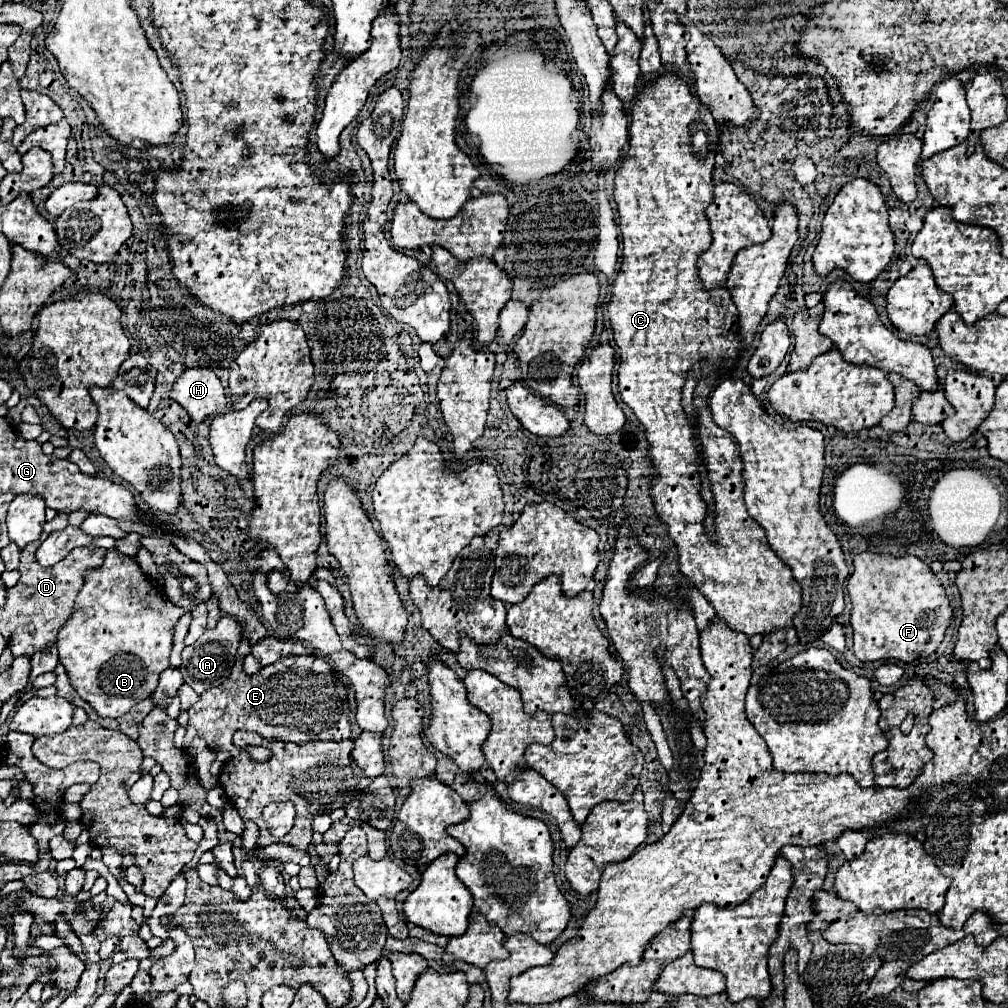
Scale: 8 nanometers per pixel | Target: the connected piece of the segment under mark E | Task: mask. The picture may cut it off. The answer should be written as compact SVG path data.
M298 655L298 657L282 657L280 661L262 667L254 675L246 675L242 671L242 659L236 659L228 681L220 687L212 687L202 693L200 701L188 709L192 725L198 731L212 751L230 751L234 753L232 735L236 731L252 731L266 739L292 741L292 743L308 743L308 741L344 741L352 737L350 731L350 707L348 707L348 689L346 679L322 657L316 655Z

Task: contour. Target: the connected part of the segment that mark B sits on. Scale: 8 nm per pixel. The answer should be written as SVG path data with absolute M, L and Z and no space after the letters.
M110 549L104 555L104 565L88 569L84 587L76 597L72 617L56 635L56 647L60 663L66 667L72 687L78 695L90 703L90 707L100 717L122 717L136 703L150 697L156 691L158 677L164 669L170 667L168 657L172 649L172 629L176 621L184 615L182 609L176 609L172 601L162 597L162 593L152 585L152 581L142 573L134 557Z

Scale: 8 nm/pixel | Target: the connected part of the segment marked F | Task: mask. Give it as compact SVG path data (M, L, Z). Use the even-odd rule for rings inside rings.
M868 551L858 553L846 589L852 601L850 625L854 629L854 655L860 661L896 659L912 663L926 659L942 643L952 619L952 607L942 583L916 555L892 557Z

